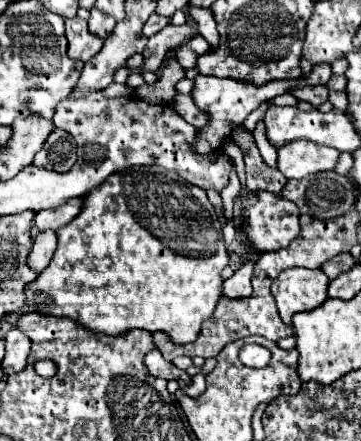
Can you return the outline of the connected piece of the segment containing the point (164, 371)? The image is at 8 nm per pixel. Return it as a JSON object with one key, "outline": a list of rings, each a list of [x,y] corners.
{"outline":[[[158,349],[150,351],[150,353],[146,355],[144,363],[146,363],[146,367],[148,367],[150,375],[154,375],[154,377],[162,377],[162,379],[176,379],[176,381],[184,381],[186,385],[190,385],[190,381],[192,381],[192,377],[190,377],[186,371],[182,371],[182,369],[174,367],[170,361],[162,359],[162,353],[160,353]]]}

